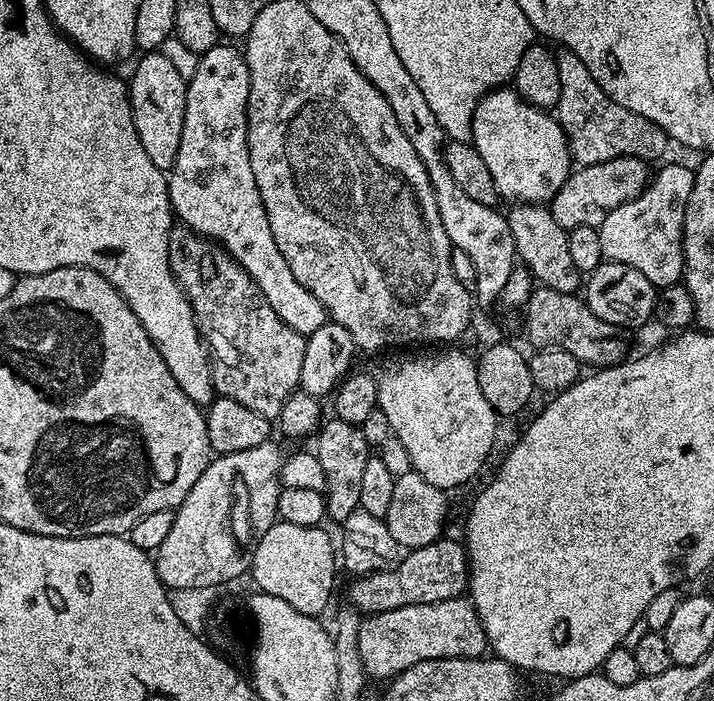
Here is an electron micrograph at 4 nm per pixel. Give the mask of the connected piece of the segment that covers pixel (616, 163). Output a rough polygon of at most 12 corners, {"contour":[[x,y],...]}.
{"contour":[[645,161],[577,167],[550,202],[565,230],[599,229],[648,187]]}

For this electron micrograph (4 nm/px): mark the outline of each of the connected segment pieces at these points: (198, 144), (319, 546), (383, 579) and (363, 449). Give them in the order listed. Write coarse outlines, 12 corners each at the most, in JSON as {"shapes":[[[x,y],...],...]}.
{"shapes":[[[206,50],[168,176],[175,219],[229,252],[286,326],[294,278],[250,170],[244,53]],[[285,520],[252,551],[255,587],[319,617],[338,548],[324,526]],[[441,538],[391,568],[356,576],[364,614],[468,591],[468,550]],[[325,419],[314,451],[327,519],[360,507],[370,445],[359,426]]]}

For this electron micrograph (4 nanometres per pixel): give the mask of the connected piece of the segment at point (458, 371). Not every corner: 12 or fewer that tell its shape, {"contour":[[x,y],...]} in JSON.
{"contour":[[456,346],[375,369],[376,406],[430,486],[496,444],[476,360]]}

